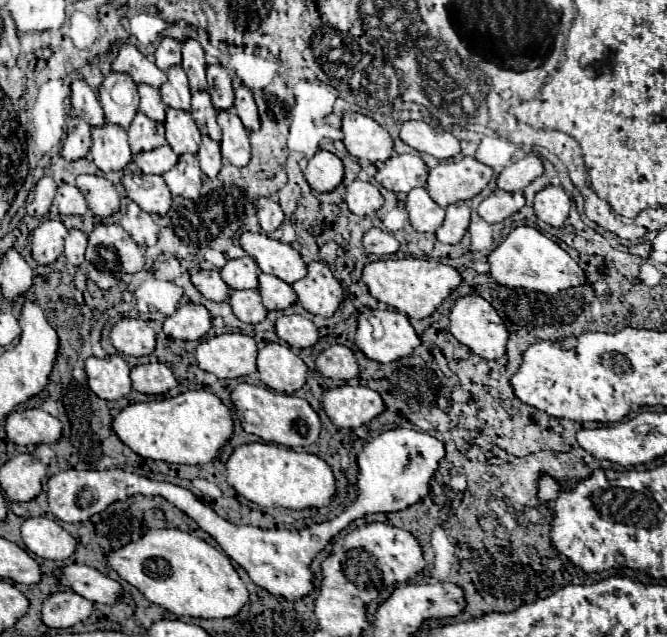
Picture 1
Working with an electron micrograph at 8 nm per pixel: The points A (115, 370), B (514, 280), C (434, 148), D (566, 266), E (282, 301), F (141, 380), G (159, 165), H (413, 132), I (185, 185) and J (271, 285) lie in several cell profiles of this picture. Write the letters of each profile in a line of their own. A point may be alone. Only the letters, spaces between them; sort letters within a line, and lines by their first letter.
A
B D
C H
E J
F
G
I

